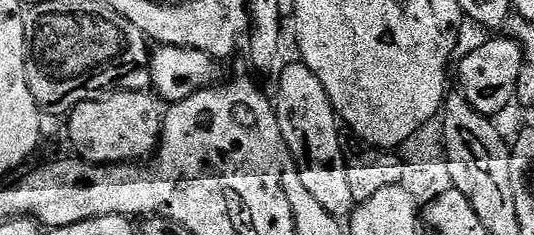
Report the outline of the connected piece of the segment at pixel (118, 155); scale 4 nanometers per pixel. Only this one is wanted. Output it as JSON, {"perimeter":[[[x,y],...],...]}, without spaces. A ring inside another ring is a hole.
{"perimeter":[[[136,90],[117,91],[116,94],[109,95],[107,99],[79,103],[67,116],[68,135],[72,138],[73,145],[76,146],[75,154],[79,158],[86,160],[87,163],[99,163],[101,165],[131,163],[147,160],[159,148],[162,130],[161,100],[155,94],[149,93],[150,95],[147,95],[144,91]]]}

